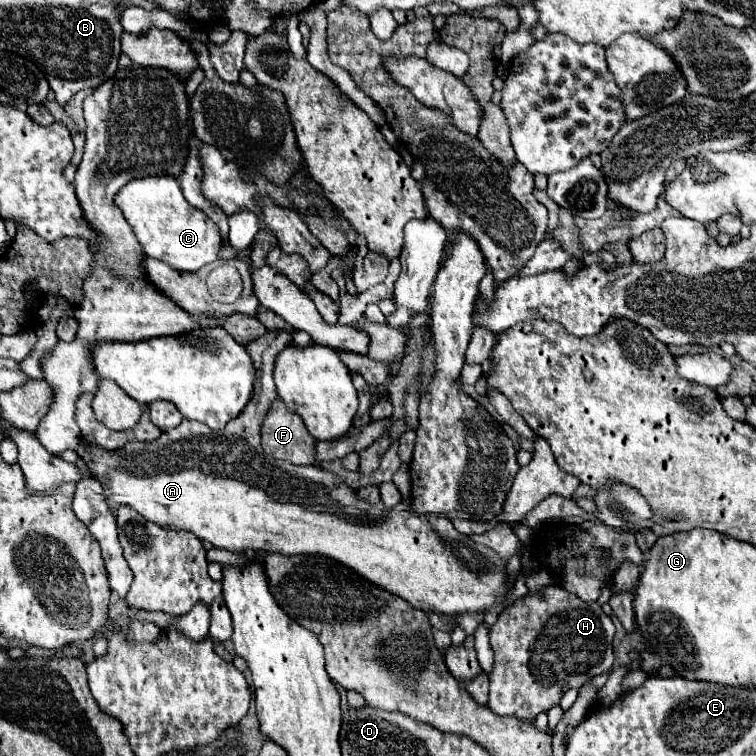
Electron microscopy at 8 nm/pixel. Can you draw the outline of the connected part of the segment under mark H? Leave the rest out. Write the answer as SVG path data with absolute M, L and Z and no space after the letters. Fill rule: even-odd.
M546 586L540 592L528 592L520 596L508 610L504 610L498 622L490 628L490 646L494 650L494 668L488 674L490 694L488 708L498 716L514 716L518 720L536 720L540 712L548 712L560 702L564 688L580 688L584 682L596 678L602 672L612 670L612 638L616 634L612 618L602 610L598 602L584 602L576 594L566 592L560 586Z

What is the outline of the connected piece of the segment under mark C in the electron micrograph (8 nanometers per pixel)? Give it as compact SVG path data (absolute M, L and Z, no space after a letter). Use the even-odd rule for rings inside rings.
M164 174L130 180L114 200L132 224L146 256L158 258L176 270L198 270L218 258L218 250L222 246L218 226L204 212L186 202L178 178Z

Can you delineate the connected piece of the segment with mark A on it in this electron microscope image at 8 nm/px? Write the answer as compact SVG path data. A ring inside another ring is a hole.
M266 332L246 346L256 370L254 394L246 408L232 418L224 430L212 432L206 424L184 418L180 426L162 432L156 442L130 442L116 452L106 452L82 442L76 452L86 460L90 474L100 482L106 482L106 490L110 492L108 500L128 504L148 520L172 526L174 530L188 530L200 540L230 552L252 550L280 552L286 556L320 554L332 558L426 614L462 616L472 610L488 610L496 600L506 596L510 588L506 586L506 564L502 558L494 550L476 544L470 536L460 534L446 516L416 514L410 508L410 500L402 500L386 510L382 502L370 504L362 500L342 478L320 466L294 466L264 454L258 440L260 422L276 398L272 380L276 356L290 344L290 340L292 336L288 332Z

